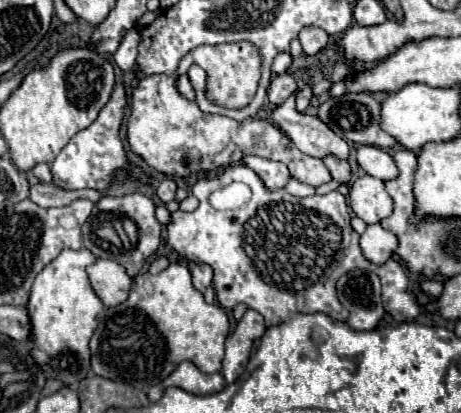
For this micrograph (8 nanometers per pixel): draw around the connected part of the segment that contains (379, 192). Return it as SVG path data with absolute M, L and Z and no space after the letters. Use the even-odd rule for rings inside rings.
M361 176L353 182L349 206L365 224L377 224L393 210L393 202L385 190L383 180L373 176Z

